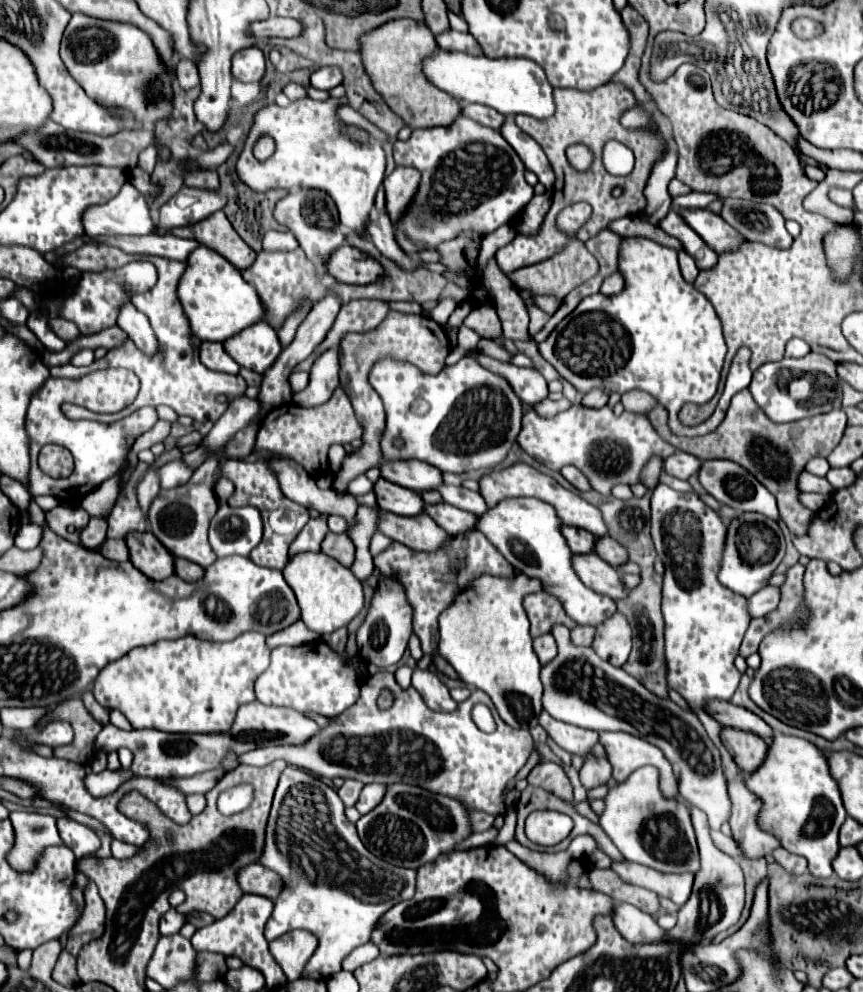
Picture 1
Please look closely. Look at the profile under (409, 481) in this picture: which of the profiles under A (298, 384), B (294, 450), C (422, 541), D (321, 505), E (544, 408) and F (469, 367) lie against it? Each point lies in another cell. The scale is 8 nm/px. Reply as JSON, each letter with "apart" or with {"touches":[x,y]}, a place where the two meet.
{"A":"apart","B":"apart","C":"apart","D":"apart","E":"apart","F":{"touches":[415,459]}}

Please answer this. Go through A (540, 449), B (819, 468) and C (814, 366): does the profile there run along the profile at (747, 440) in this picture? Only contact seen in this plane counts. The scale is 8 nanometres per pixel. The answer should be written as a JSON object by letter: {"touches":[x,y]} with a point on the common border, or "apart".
{"A":{"touches":[658,433]},"B":{"touches":[814,457]},"C":{"touches":[798,419]}}

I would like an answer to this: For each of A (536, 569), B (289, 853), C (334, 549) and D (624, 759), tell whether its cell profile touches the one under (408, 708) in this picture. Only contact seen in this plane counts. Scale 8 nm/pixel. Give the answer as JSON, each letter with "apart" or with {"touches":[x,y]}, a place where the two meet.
{"A":"apart","B":{"touches":[304,769]},"C":"apart","D":"apart"}

